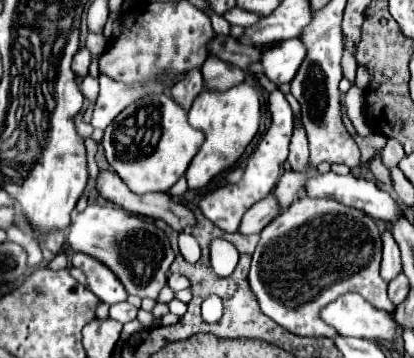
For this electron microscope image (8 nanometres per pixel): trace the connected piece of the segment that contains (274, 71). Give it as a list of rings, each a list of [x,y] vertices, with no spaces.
[[[287,39],[287,41],[275,41],[267,47],[261,49],[261,65],[265,71],[265,77],[269,81],[273,81],[275,85],[281,83],[289,83],[299,65],[305,59],[305,45],[301,43],[301,39]]]

